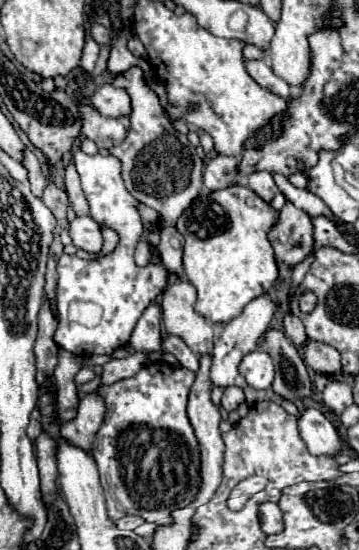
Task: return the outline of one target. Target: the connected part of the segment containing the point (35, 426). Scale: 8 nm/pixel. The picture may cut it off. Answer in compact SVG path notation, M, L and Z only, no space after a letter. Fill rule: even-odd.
M35 409L31 413L31 421L29 421L29 427L27 427L27 435L29 435L31 441L35 441L39 437L39 433L41 433L41 413L39 413L39 409Z

